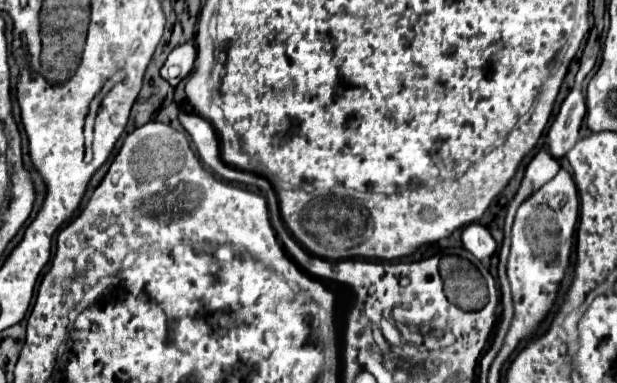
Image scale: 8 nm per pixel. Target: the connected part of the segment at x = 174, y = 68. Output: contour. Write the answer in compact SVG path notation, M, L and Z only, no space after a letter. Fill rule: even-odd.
M186 42L170 52L160 74L164 80L168 80L170 86L176 86L180 80L184 80L192 72L194 62L196 62L196 46L192 42Z

